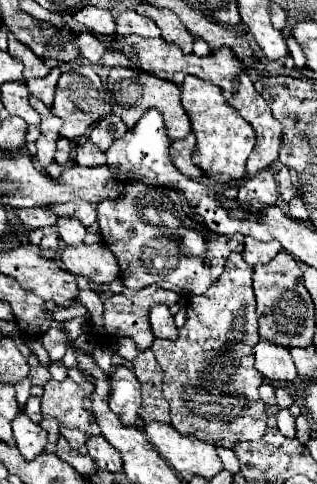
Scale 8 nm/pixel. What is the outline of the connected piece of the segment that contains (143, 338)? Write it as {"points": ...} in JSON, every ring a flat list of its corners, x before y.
{"points":[[151,284,139,292,133,292,133,290,125,290,125,292,119,292,119,294,111,294,105,302,103,302,103,332,106,335,114,337,128,337,137,344,137,350,143,352,147,348,151,348,155,336,151,332,151,322,149,322,149,310,157,304,165,304,165,306,171,306,175,302,179,302,181,296,171,292,171,290,163,290,159,288,157,284]]}

